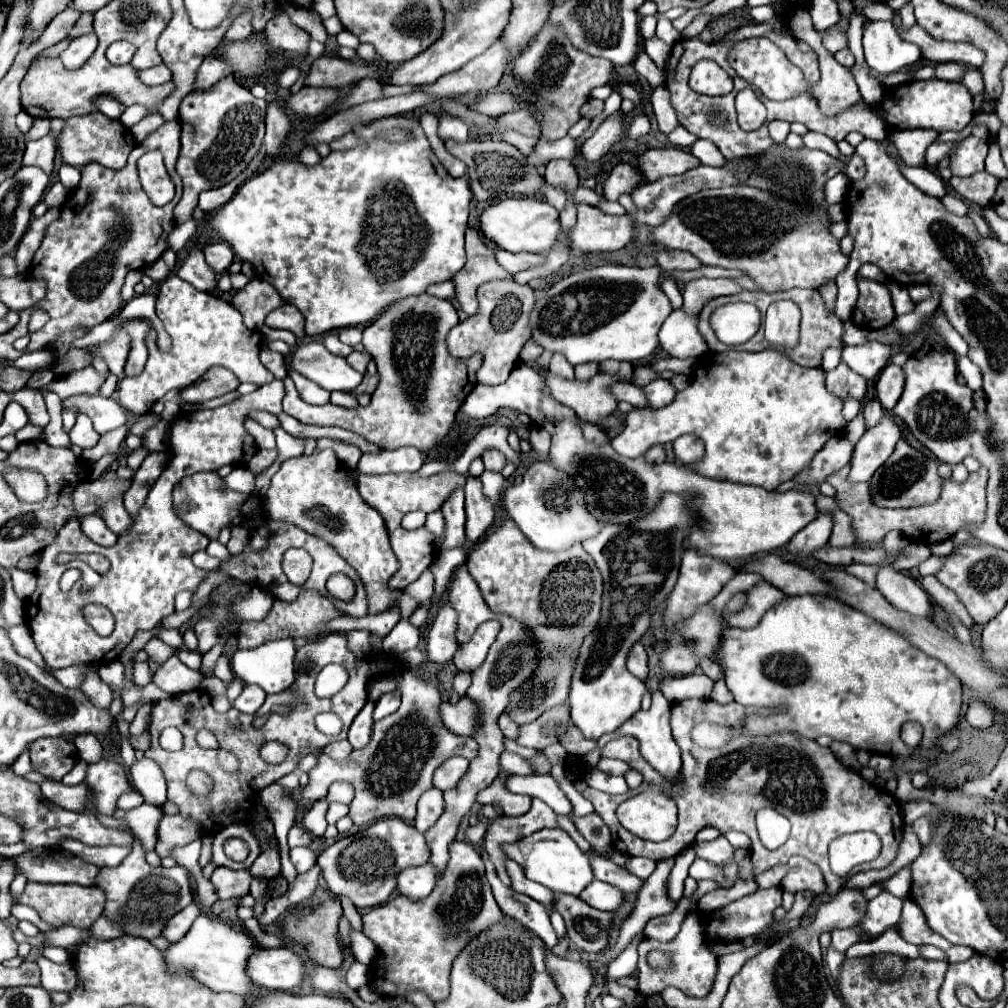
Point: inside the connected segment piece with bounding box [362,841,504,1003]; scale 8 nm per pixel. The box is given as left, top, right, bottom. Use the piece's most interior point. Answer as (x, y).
(417, 941)

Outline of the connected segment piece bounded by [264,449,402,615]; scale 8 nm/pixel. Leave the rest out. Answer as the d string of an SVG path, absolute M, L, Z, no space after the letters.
M332 449L286 459L280 471L272 477L264 511L270 519L292 523L332 545L338 555L344 557L344 561L360 575L368 595L368 615L382 613L388 605L396 605L402 597L402 591L388 587L390 577L400 567L388 541L386 523L382 515L376 509L370 509L370 505L366 505L360 497L352 471L338 461Z

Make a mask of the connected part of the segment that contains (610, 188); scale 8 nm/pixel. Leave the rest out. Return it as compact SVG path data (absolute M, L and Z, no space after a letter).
M620 163L612 169L612 173L606 177L604 183L604 197L610 201L616 201L622 193L632 193L632 189L642 181L642 175L638 169L634 169L628 163Z

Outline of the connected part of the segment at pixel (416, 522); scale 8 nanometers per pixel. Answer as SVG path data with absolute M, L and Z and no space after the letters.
M422 511L407 513L402 519L402 527L405 529L418 529L425 524L427 514Z

